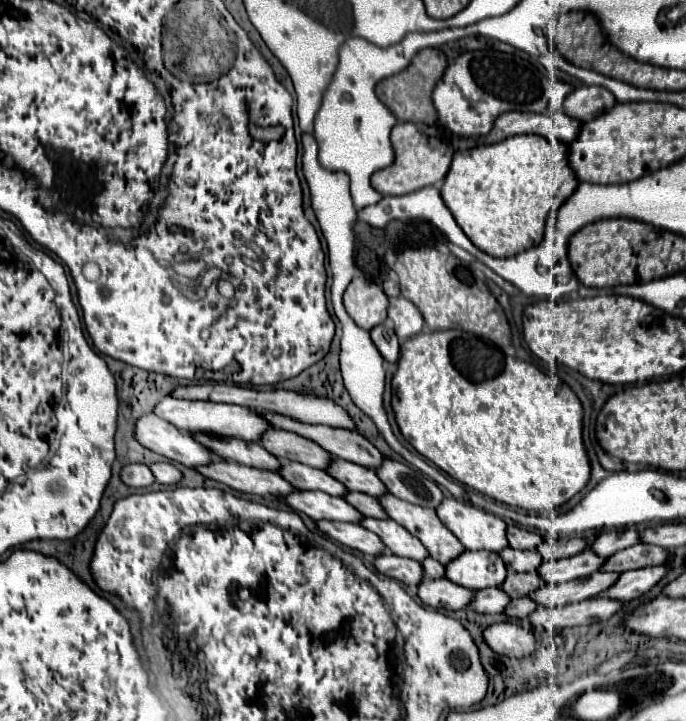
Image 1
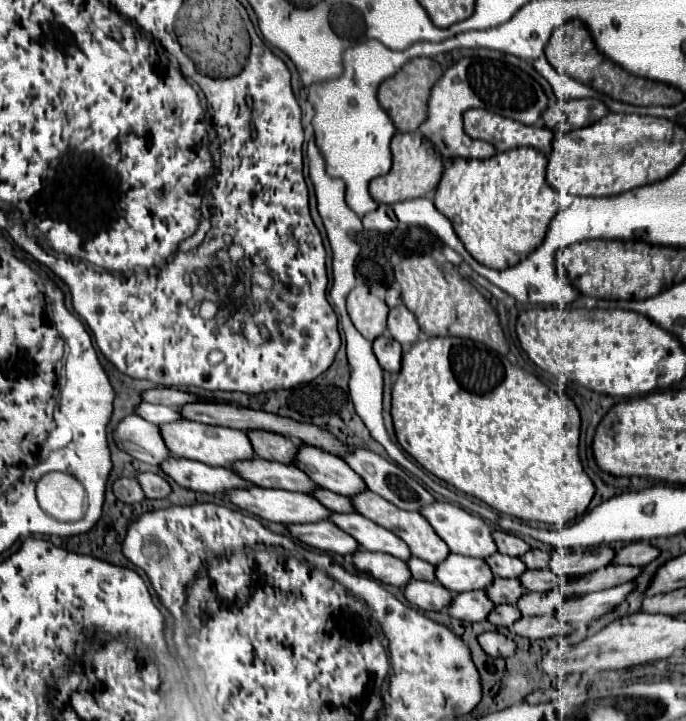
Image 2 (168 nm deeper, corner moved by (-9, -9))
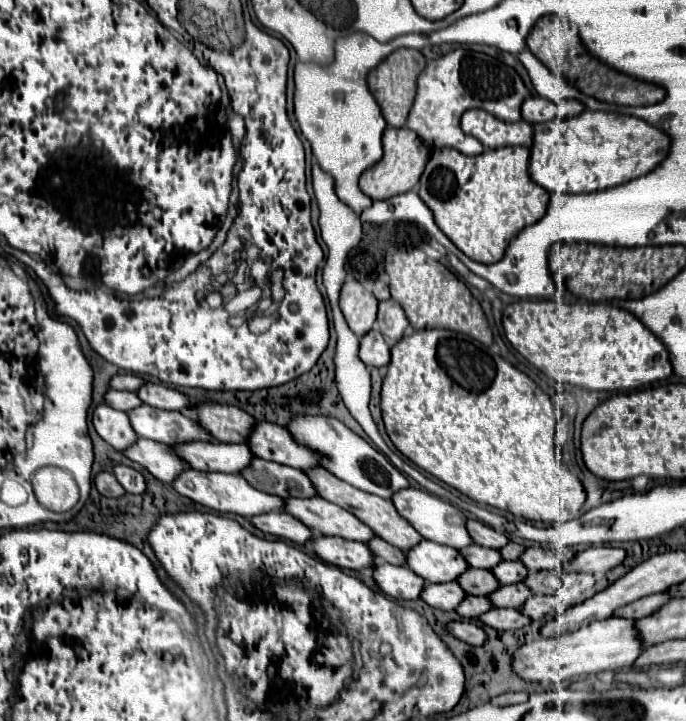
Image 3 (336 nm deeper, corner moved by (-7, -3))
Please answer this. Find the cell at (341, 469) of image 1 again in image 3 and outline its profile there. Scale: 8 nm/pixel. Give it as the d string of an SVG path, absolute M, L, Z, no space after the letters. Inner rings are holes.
M259 422L255 426L255 434L249 436L247 444L255 456L283 466L299 470L321 466L321 458L309 450L309 446L299 446L287 428L275 426L271 422Z

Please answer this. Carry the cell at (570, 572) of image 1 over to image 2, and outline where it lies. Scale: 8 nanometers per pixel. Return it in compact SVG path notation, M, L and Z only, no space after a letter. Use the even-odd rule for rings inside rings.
M547 568L545 570L525 570L521 576L519 576L519 582L525 590L533 592L533 590L551 590L551 588L557 588L559 584L559 578L549 572Z

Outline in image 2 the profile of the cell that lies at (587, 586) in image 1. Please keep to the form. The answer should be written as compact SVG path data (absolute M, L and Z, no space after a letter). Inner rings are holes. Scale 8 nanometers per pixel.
M525 592L521 600L517 600L517 610L521 616L541 616L541 614L553 614L561 606L561 594L559 592Z

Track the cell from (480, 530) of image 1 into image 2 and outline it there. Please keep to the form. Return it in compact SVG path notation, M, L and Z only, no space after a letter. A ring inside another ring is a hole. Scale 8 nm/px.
M431 502L419 508L419 514L455 554L485 558L497 552L497 548L493 548L489 526L461 506L451 502Z

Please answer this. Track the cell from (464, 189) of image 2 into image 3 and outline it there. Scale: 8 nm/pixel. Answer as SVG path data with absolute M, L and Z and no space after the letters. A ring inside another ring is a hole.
M509 146L509 148L495 148L485 150L477 156L465 156L453 148L433 150L431 158L425 166L425 172L421 176L421 188L419 196L429 206L429 210L435 216L437 226L451 238L451 242L465 252L471 260L483 262L483 264L495 264L503 258L509 242L529 224L535 224L541 216L545 216L545 210L549 206L551 194L543 190L539 184L531 182L529 176L529 158L531 150L525 146Z

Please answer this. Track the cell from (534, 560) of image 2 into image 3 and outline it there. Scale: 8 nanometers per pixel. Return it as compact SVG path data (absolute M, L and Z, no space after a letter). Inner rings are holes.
M509 542L503 550L499 550L501 552L501 556L505 558L505 560L519 560L519 554L523 554L523 544L517 544L517 542Z

